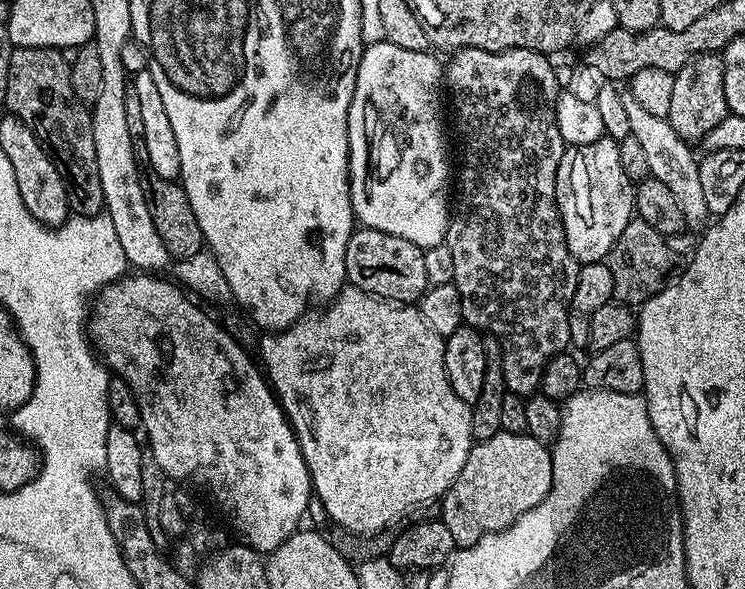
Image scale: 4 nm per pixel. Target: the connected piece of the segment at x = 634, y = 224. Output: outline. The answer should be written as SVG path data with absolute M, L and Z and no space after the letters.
M633 218L626 230L618 234L618 242L608 251L606 263L610 274L614 274L614 297L619 303L639 306L669 288L678 275L678 267L676 252L668 244L671 243L650 222L639 218Z

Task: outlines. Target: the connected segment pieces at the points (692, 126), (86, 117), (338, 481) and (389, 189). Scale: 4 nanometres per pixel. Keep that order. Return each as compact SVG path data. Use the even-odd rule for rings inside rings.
M707 52L691 56L674 74L674 91L672 91L670 110L666 119L674 130L689 142L703 141L704 136L729 116L726 90L724 89L724 57Z
M13 47L8 67L8 85L3 103L7 111L17 116L38 138L42 150L54 162L58 174L62 174L68 191L69 209L77 216L99 216L105 211L101 179L98 176L98 154L94 154L94 126L89 105L80 100L71 85L70 65L58 48L18 48Z
M345 286L338 295L333 296L327 306L320 306L315 310L304 313L300 319L294 321L289 328L280 332L268 332L260 340L259 363L266 373L266 379L272 385L280 407L288 416L292 429L302 450L302 458L310 470L312 491L315 499L320 500L324 512L337 528L345 528L363 536L374 536L377 532L389 531L411 508L419 504L439 501L444 492L452 485L454 478L466 466L466 458L470 454L472 445L472 405L467 404L450 386L450 378L446 378L446 362L444 361L444 337L439 336L422 318L419 307L408 302L384 300L380 296L371 296L360 288Z
M383 40L377 44L369 44L364 49L364 53L360 56L360 64L356 67L356 81L354 82L354 98L350 102L350 110L348 111L348 193L352 199L352 215L365 228L373 228L374 230L382 230L386 234L394 234L397 238L406 238L406 242L414 242L414 246L419 248L429 248L430 246L438 246L445 243L448 234L448 217L450 215L450 172L448 176L448 148L444 145L444 116L440 113L440 92L442 96L442 81L445 79L446 72L442 67L440 60L431 51L419 52L418 50L402 50L402 46L394 46L389 40Z

